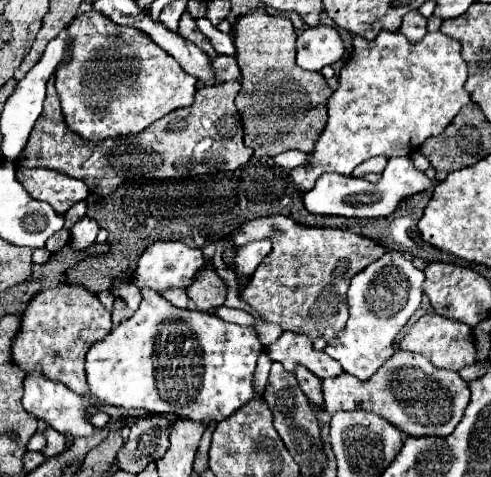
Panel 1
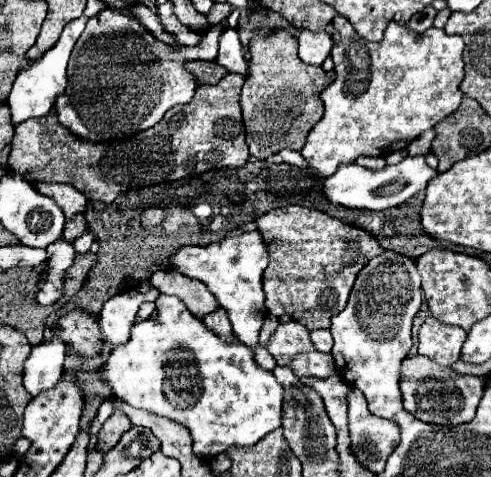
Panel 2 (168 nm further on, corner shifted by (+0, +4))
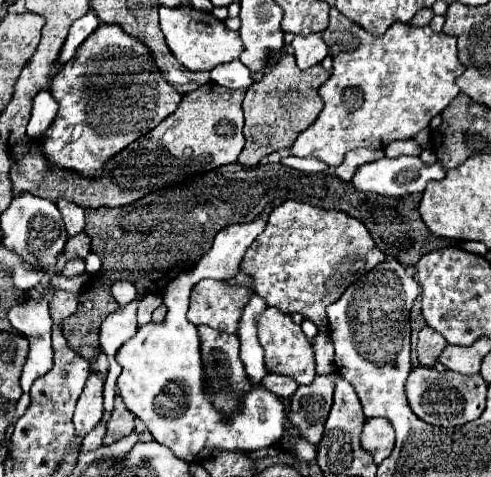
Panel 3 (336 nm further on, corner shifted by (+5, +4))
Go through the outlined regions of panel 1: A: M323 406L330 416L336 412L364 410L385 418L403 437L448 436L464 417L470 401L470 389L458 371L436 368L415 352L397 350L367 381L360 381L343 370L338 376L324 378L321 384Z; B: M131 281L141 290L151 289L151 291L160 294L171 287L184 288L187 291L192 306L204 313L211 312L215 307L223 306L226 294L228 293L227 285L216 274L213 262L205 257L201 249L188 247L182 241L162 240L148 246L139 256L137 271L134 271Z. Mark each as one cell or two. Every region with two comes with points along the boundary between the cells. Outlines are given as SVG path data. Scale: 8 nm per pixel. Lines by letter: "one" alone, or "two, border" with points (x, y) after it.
A: one
B: two, border (208, 260), (194, 275), (186, 288)

